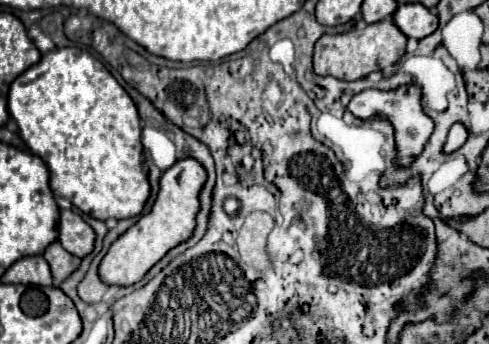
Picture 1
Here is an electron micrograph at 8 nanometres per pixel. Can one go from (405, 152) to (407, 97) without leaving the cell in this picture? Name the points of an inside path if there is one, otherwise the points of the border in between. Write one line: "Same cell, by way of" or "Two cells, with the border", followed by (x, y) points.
Same cell, by way of (402, 125)

